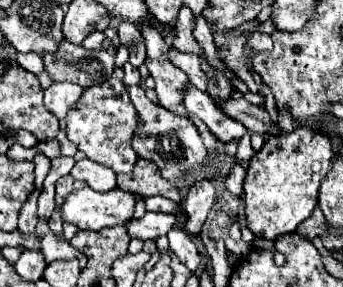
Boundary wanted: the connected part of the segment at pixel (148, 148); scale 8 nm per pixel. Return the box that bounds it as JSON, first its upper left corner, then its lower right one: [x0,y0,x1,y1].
[127,86,207,180]

